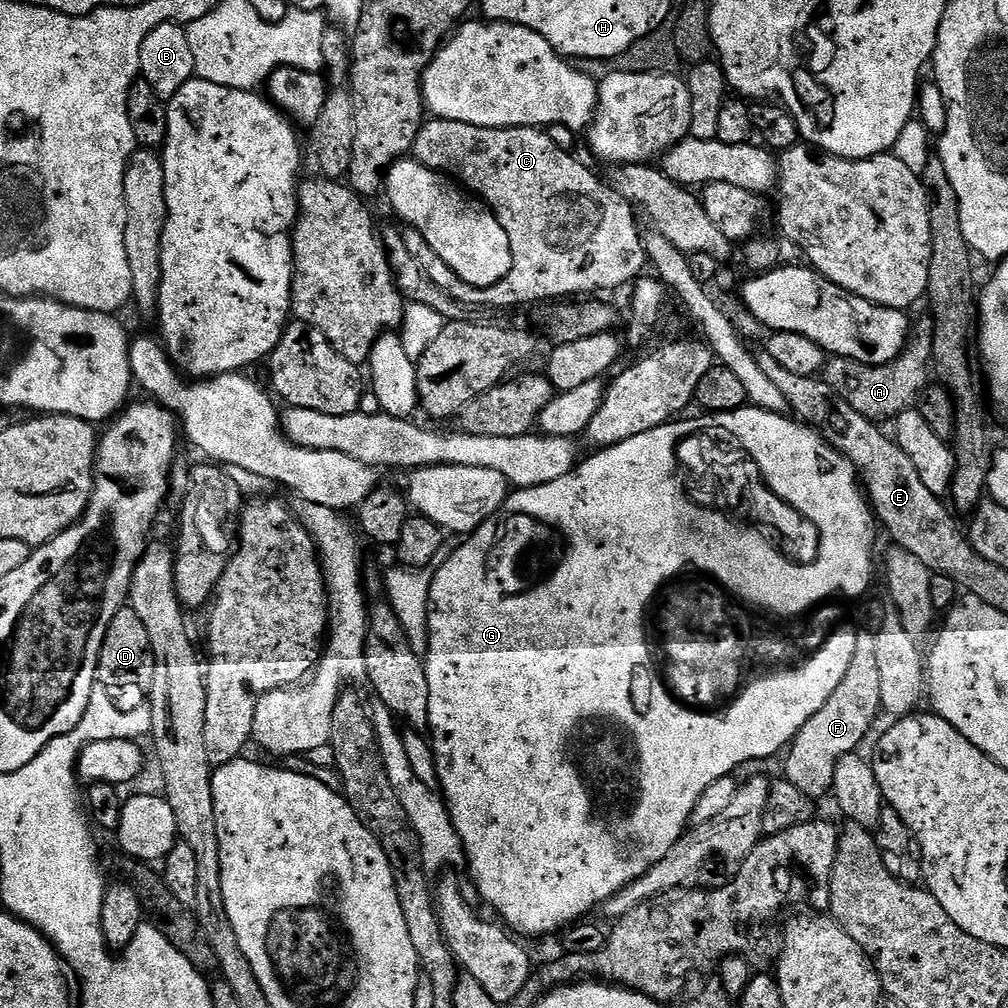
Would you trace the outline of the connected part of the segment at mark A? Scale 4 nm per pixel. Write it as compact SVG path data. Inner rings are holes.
M924 318L917 328L915 325L908 343L904 345L903 352L896 360L892 360L889 364L863 364L845 356L832 356L822 369L822 379L828 383L830 390L834 390L834 394L841 396L846 402L850 402L850 406L854 406L854 410L858 410L858 414L877 422L885 422L884 420L892 422L903 411L911 409L919 401L920 393L929 387L931 367L932 322L931 319Z

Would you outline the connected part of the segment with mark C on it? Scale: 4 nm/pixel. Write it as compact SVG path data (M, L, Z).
M432 118L421 124L411 155L419 164L425 164L435 172L443 172L463 185L469 193L479 197L495 214L498 222L502 222L506 238L510 238L510 274L494 286L475 288L470 286L470 282L462 282L462 278L458 278L458 274L442 262L442 258L429 253L426 238L422 238L420 232L408 230L403 233L406 250L410 250L412 257L430 270L432 281L441 290L462 305L516 308L519 304L540 304L543 300L556 302L561 298L578 298L574 296L580 296L583 292L604 294L600 292L620 288L623 284L631 285L648 264L642 228L636 225L638 216L632 205L621 198L611 183L603 184L582 161L575 160L577 157L573 153L558 150L543 128L483 128L470 126L466 122Z

